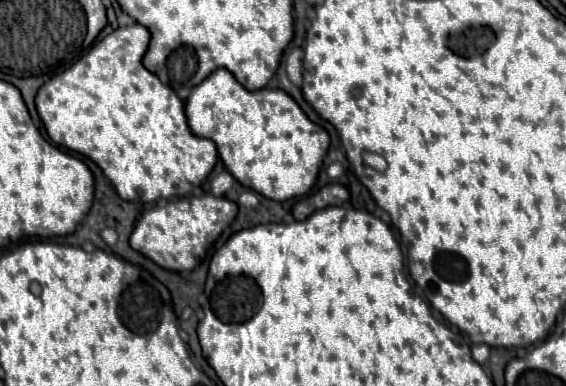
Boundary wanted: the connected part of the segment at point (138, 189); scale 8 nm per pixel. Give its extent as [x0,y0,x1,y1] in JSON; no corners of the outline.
[36,23,218,203]

